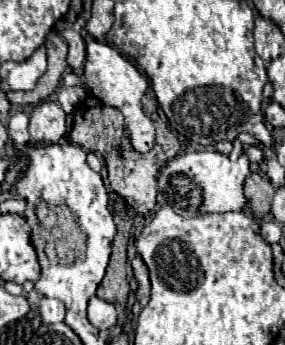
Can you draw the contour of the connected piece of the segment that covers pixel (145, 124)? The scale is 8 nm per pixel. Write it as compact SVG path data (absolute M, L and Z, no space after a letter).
M91 40L87 44L83 76L85 76L85 84L93 90L95 98L99 98L103 104L119 108L123 112L123 118L125 118L123 132L131 140L131 146L141 154L149 152L155 146L155 126L149 120L149 116L143 114L141 107L141 99L149 88L148 79L127 58L123 58L113 46L97 42L97 40Z

